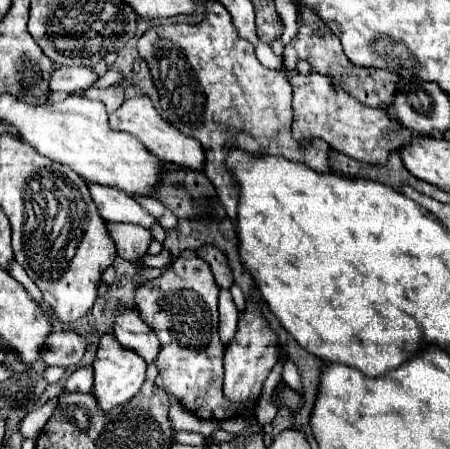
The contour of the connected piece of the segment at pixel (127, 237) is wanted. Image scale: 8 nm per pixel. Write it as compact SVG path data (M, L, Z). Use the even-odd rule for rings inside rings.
M108 224L110 236L114 236L118 256L128 260L128 262L138 262L140 258L146 256L152 238L152 232L134 226L134 224Z

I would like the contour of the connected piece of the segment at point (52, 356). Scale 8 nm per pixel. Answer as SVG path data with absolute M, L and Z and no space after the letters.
M72 330L52 332L46 340L46 350L42 352L42 360L46 366L64 366L74 368L84 352L86 352L86 338Z

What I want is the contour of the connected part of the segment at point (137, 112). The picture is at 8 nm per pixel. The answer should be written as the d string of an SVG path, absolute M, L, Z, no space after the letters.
M148 96L128 98L116 112L110 114L110 128L134 134L152 154L158 154L158 158L162 158L164 162L174 162L174 164L178 164L180 168L186 168L186 170L196 170L196 172L204 170L206 156L204 156L202 144L194 138L184 136L176 126L168 124L158 114L158 110L152 106L152 100Z

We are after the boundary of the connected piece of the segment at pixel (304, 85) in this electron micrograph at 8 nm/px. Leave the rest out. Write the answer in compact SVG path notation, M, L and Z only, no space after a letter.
M318 72L302 75L294 74L291 79L293 90L294 124L292 134L298 142L310 142L312 138L322 138L336 152L342 152L354 160L366 164L386 166L390 152L398 152L402 146L412 142L414 132L402 132L402 126L392 120L384 110L362 106L356 98L344 90L334 90L332 82Z

